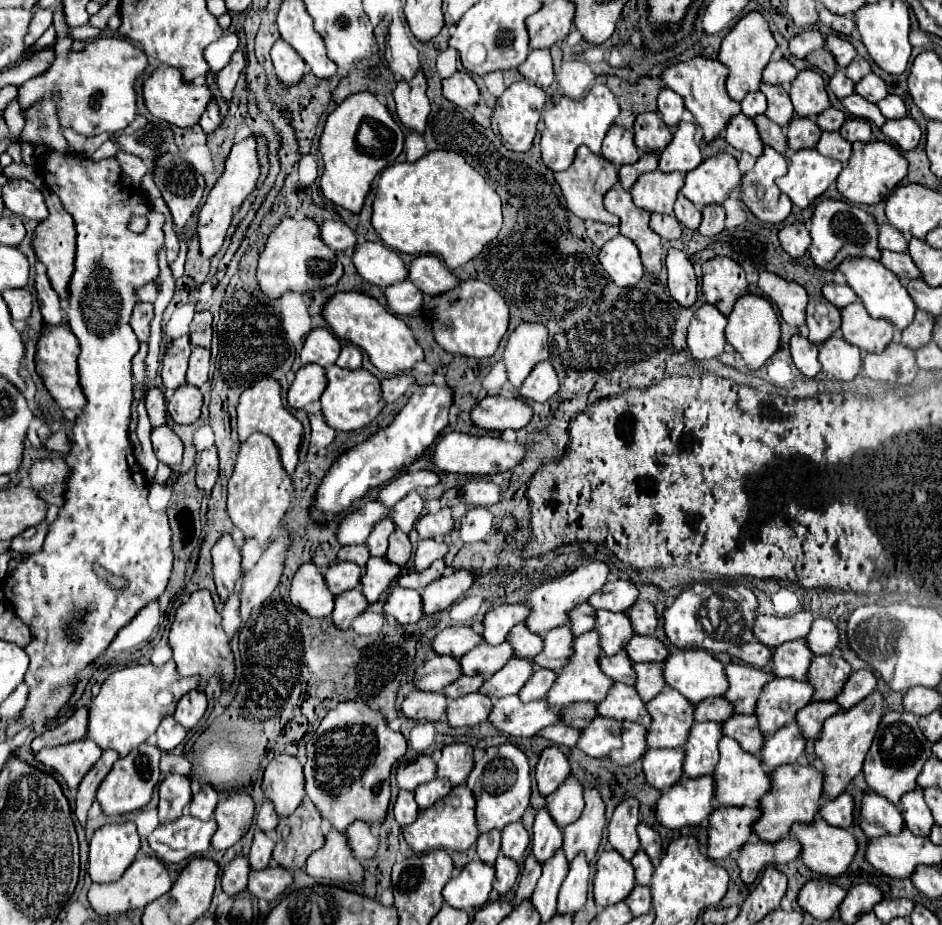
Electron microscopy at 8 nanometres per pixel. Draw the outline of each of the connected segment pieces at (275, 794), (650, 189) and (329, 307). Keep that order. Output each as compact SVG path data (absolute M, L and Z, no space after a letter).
M282 754L276 756L264 770L262 792L274 802L278 816L288 816L304 798L304 770L298 758Z
M660 170L648 172L632 186L632 200L638 208L658 214L672 214L676 196L684 184L684 176L678 172L664 174Z
M336 292L324 302L322 316L334 330L334 334L342 340L348 340L356 346L360 346L368 356L370 362L386 374L398 374L398 372L410 372L412 366L424 358L422 348L412 336L412 330L394 314L390 314L376 298L368 294L358 292Z

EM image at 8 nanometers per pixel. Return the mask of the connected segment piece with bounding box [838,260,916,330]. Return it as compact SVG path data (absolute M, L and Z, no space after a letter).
M846 260L838 270L846 276L846 282L860 296L862 304L874 318L884 318L884 320L892 322L896 326L896 330L904 330L914 320L916 304L912 302L906 286L900 282L900 278L894 272L890 272L884 264L874 262L874 260L860 260L860 262Z

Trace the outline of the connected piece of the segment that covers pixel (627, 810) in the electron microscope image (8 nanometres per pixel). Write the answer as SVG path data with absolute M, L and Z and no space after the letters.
M628 798L620 802L608 822L608 842L616 852L624 856L624 860L632 860L632 856L640 848L636 834L636 826L640 822L638 806L640 804L636 798Z

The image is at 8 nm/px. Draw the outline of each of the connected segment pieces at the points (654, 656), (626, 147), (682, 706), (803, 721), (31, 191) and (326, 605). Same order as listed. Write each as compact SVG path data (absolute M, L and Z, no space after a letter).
M632 636L624 644L624 652L632 662L664 662L668 654L666 646L658 642L654 636Z
M612 126L608 130L608 136L604 138L602 156L616 166L634 164L640 158L640 154L632 140L632 132L626 128L620 128L620 126Z
M664 688L646 704L646 708L652 716L652 724L646 730L646 746L682 748L684 740L688 738L688 728L692 728L694 724L694 706L688 704L688 700L684 700L684 696L680 696L678 692L672 692L672 688Z
M810 702L800 712L796 712L796 722L806 740L816 740L820 734L820 724L832 714L836 714L840 706L836 702Z
M8 180L2 190L2 200L10 212L26 220L42 222L48 218L42 192L28 180Z
M302 564L290 584L290 600L314 618L328 618L332 614L334 596L328 592L320 570L314 564Z

